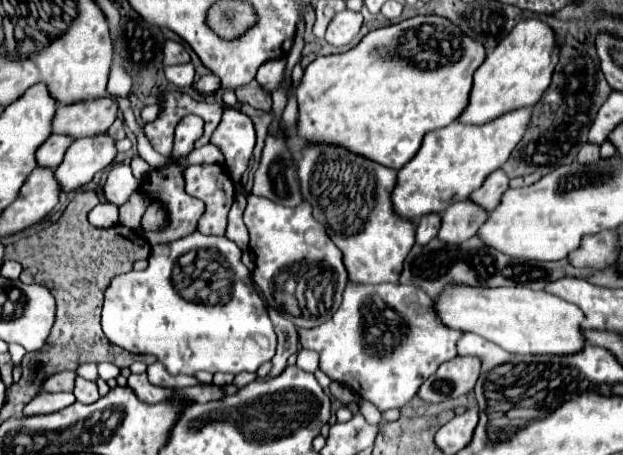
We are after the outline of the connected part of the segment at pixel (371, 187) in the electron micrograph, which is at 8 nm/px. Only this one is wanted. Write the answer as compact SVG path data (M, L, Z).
M343 147L301 149L299 181L305 201L313 205L313 217L325 225L331 241L343 251L349 281L355 283L395 283L399 281L403 259L415 245L415 223L393 211L391 191L395 189L397 169L381 167L351 155Z

